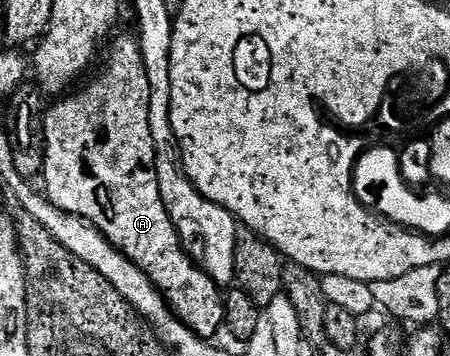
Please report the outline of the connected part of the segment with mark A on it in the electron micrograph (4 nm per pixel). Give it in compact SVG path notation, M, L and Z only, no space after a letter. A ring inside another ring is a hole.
M128 34L115 38L111 39L112 47L108 50L104 71L85 90L77 89L47 107L42 190L62 212L77 214L98 227L104 233L104 239L120 249L156 285L179 322L186 324L186 328L193 330L199 338L212 340L224 326L225 295L212 277L184 251L166 212L166 204L162 204L162 192L158 192L154 136L150 136L150 80L146 80L144 57L140 43L133 35L132 38Z

